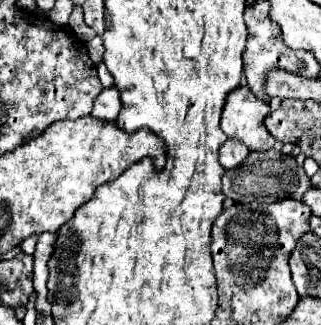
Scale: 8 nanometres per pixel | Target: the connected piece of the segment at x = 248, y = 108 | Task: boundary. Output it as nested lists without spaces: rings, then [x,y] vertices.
[[[239,86],[225,102],[221,130],[227,134],[227,138],[241,140],[249,150],[265,152],[275,144],[273,136],[265,128],[267,114],[269,106],[263,100],[257,100],[247,86]]]

